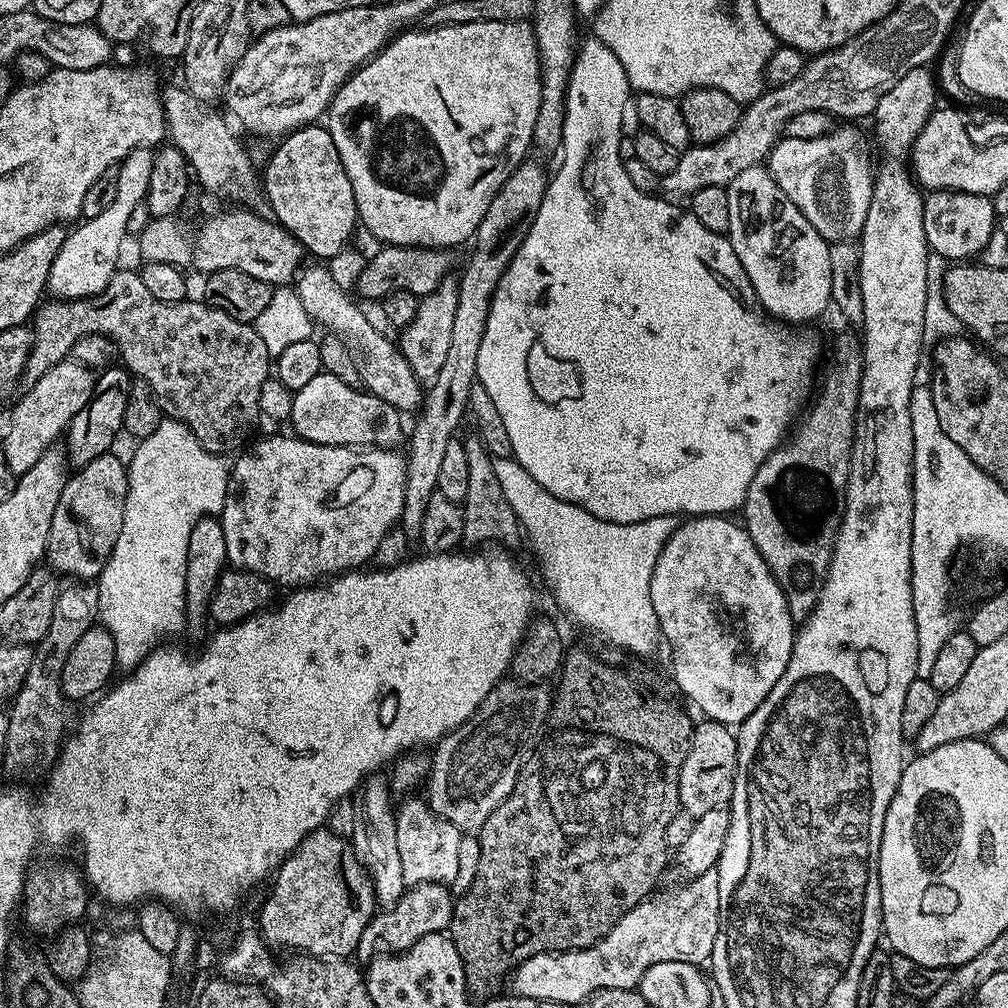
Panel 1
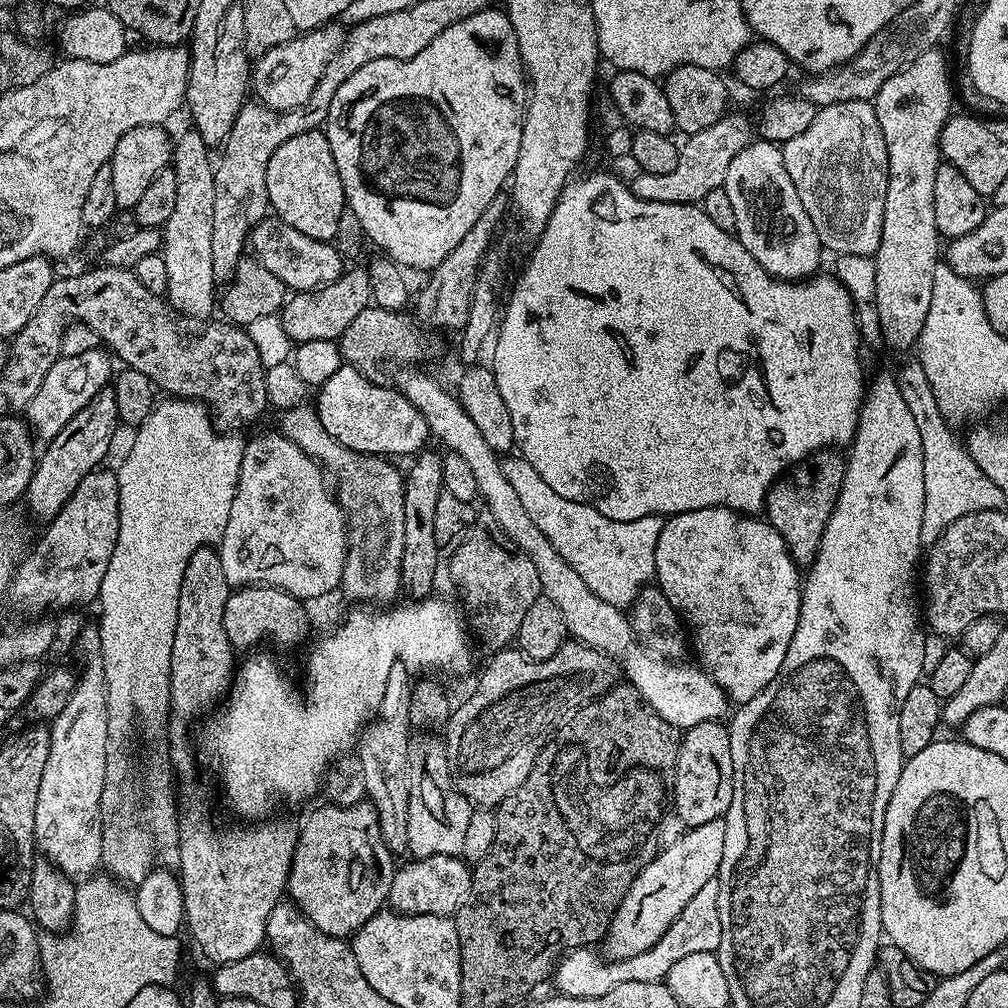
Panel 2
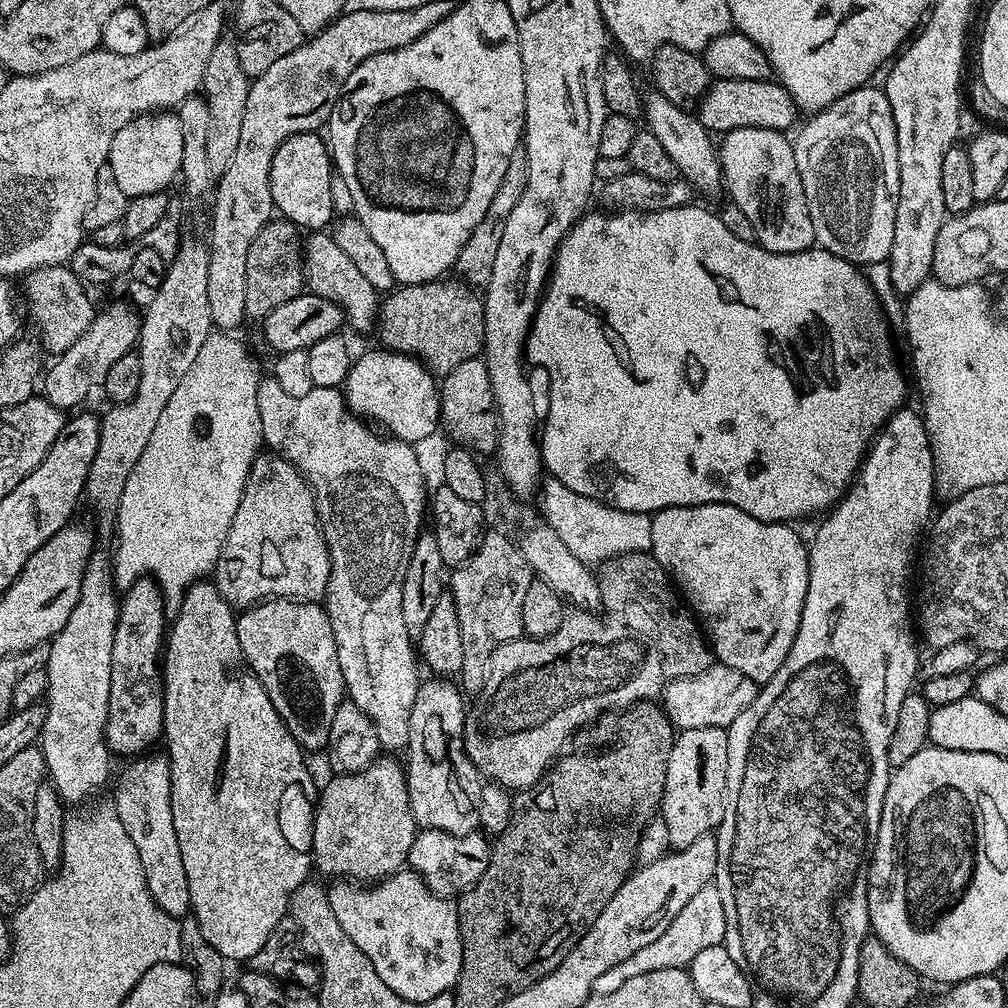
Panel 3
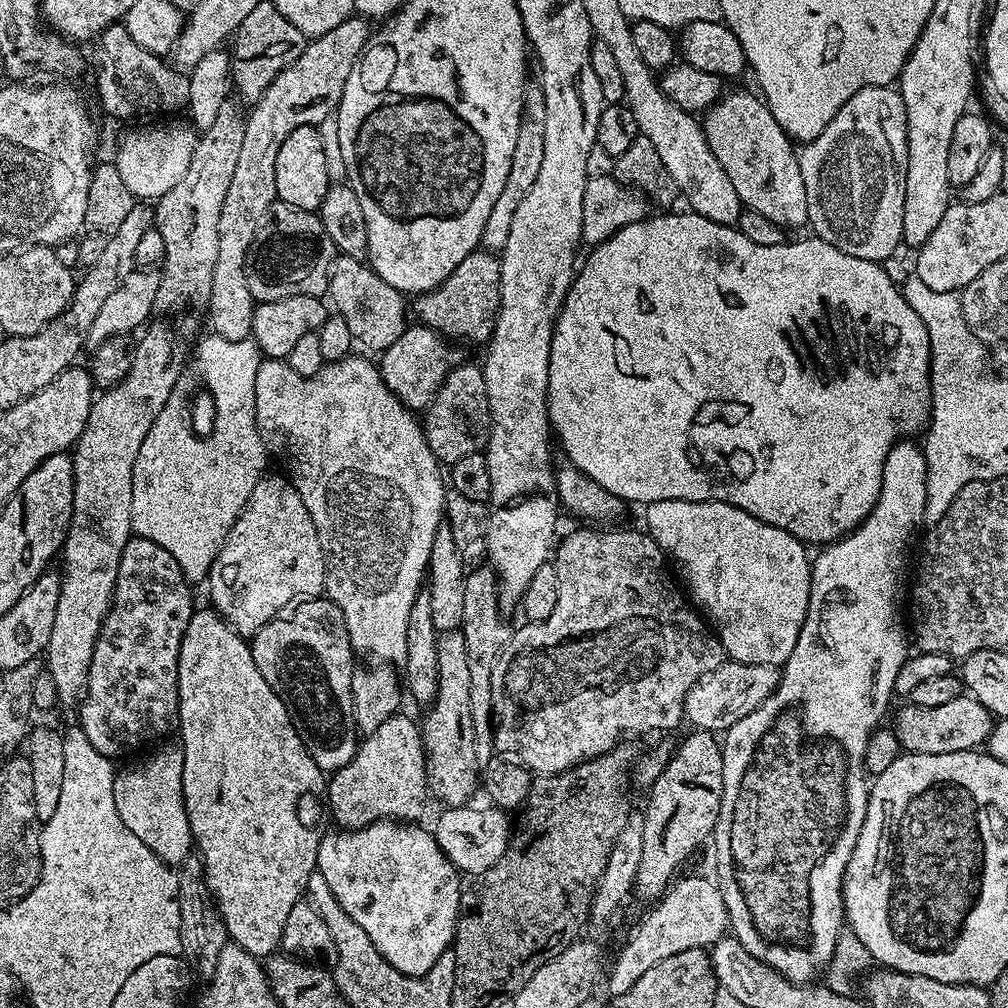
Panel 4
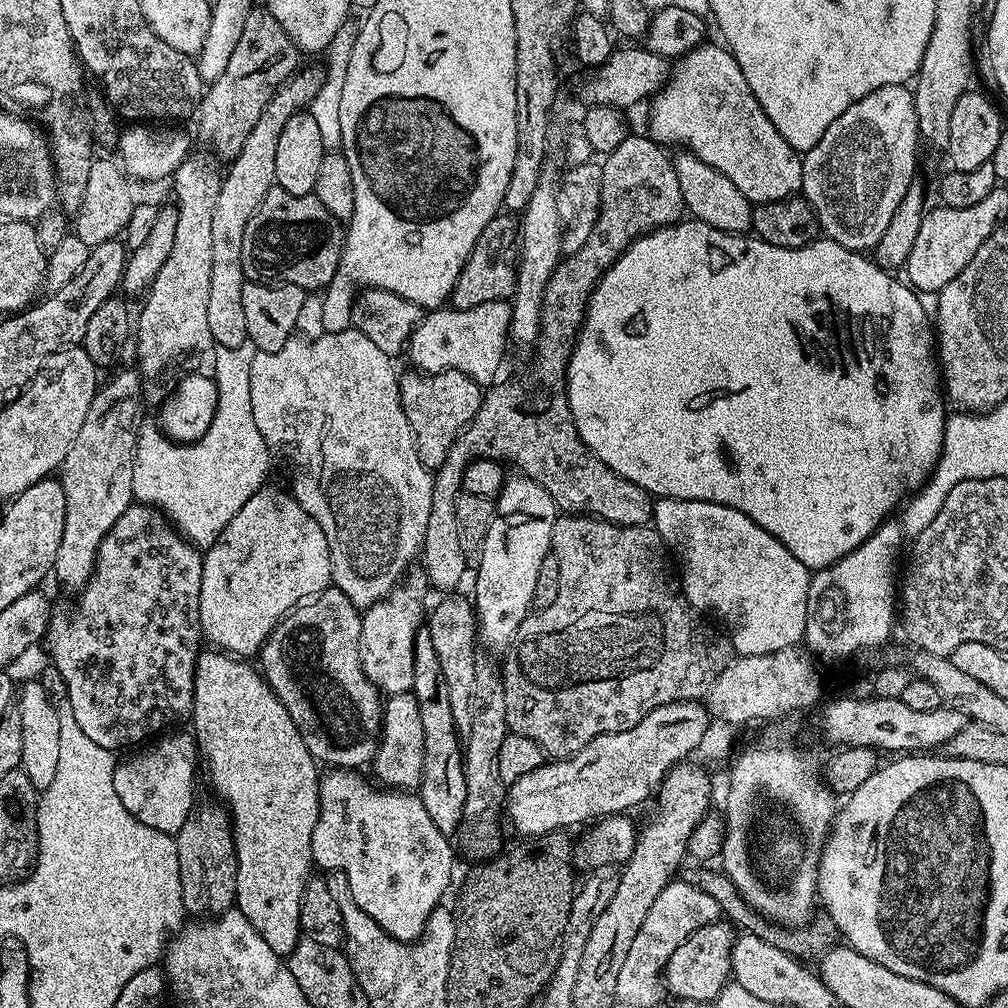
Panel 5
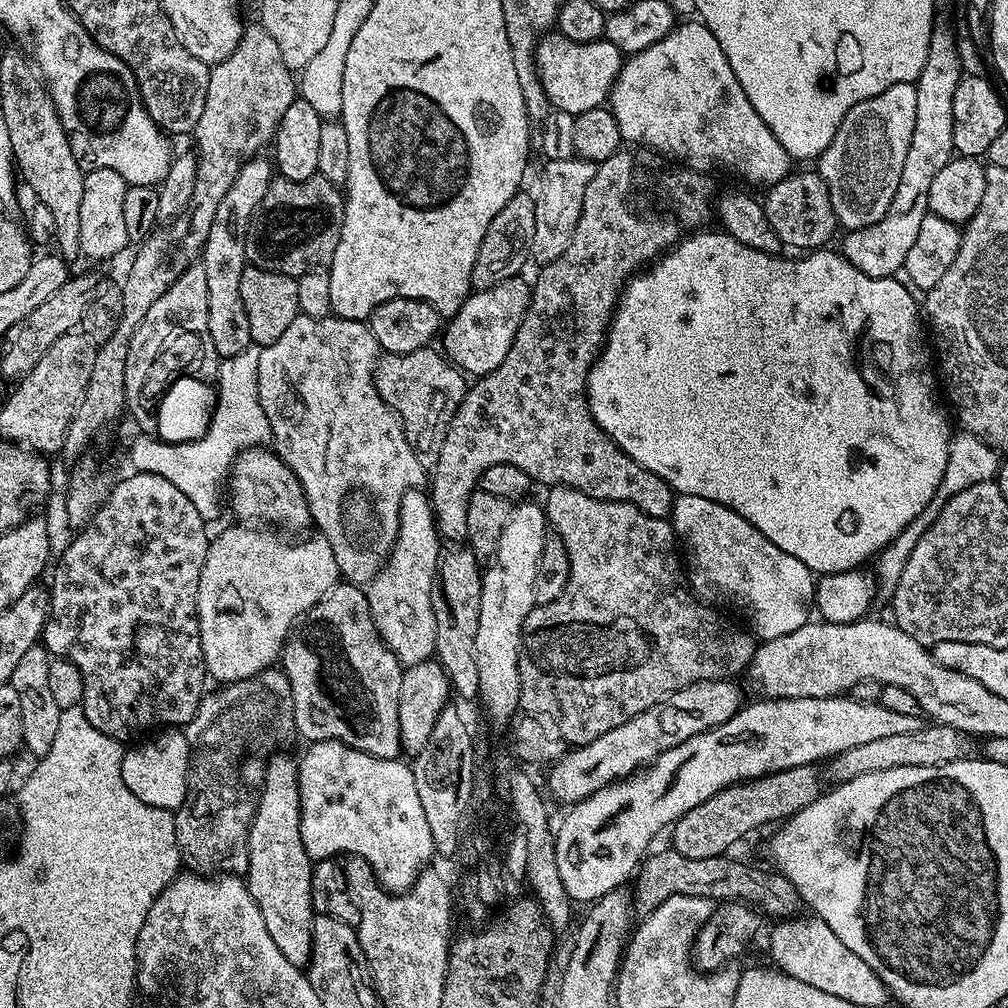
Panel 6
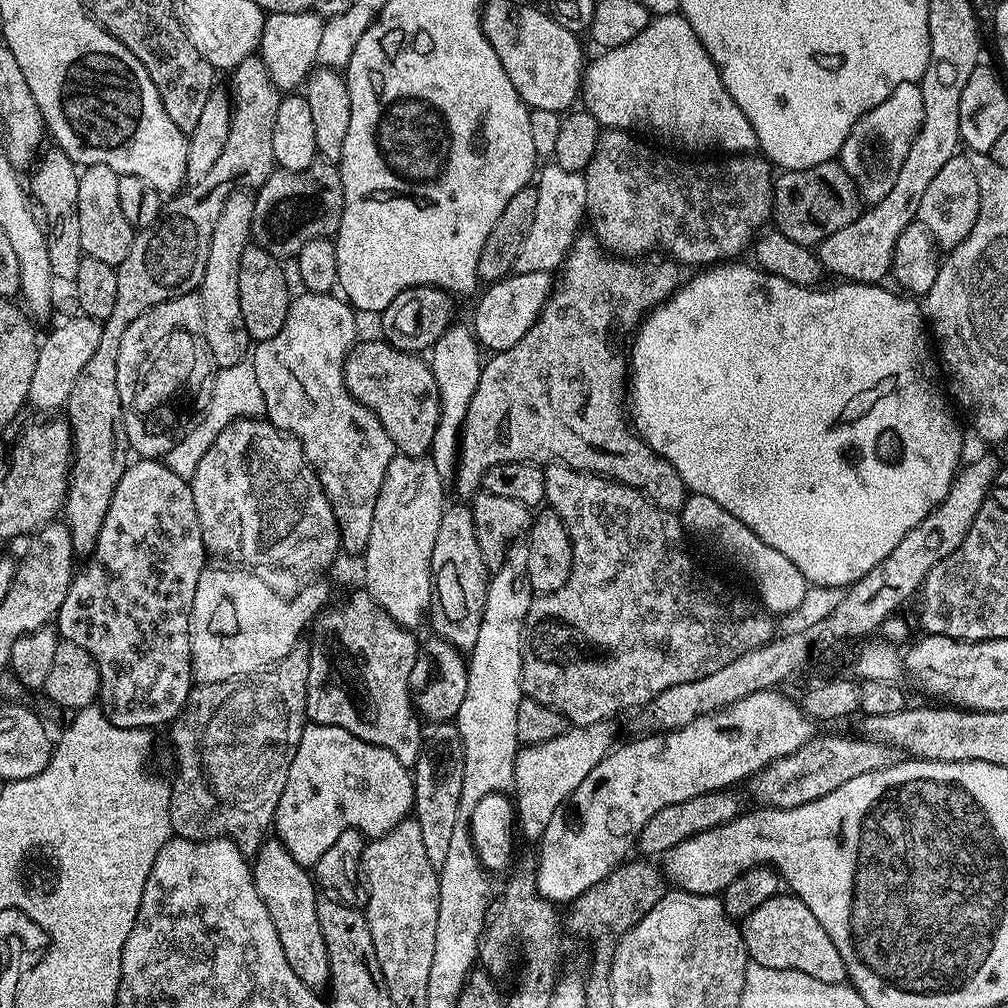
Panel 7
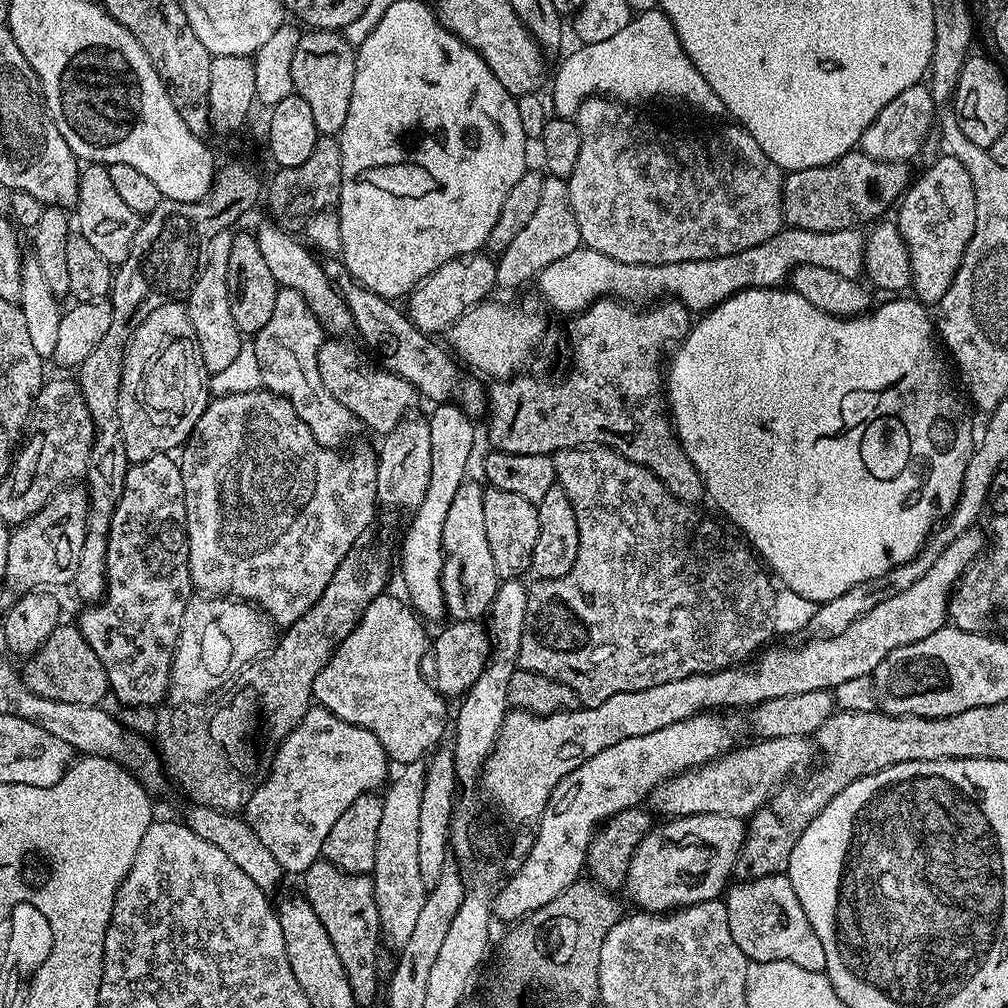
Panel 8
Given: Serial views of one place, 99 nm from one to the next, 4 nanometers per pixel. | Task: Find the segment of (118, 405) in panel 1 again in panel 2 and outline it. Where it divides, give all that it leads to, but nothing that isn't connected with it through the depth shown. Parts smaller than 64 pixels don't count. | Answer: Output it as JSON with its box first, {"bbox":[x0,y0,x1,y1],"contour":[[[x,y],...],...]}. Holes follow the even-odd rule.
{"bbox":[26,386,120,522],"contour":[[[105,386],[89,404],[78,410],[78,414],[74,414],[74,418],[70,418],[70,422],[66,422],[66,426],[62,426],[62,430],[58,430],[53,440],[47,441],[45,448],[48,449],[39,453],[36,470],[30,478],[26,493],[29,510],[41,522],[53,520],[74,494],[78,482],[103,465],[100,463],[116,436],[116,424],[120,423],[114,390],[111,386]]]}

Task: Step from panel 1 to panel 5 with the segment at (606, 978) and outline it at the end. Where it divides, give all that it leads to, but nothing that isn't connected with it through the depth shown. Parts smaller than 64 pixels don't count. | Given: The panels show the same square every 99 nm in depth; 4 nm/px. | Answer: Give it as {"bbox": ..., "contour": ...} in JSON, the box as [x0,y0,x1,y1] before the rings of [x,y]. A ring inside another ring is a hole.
{"bbox":[616,879,722,1005],"contour":[[[673,879],[672,883],[658,894],[654,906],[650,906],[650,914],[646,914],[646,922],[642,922],[642,930],[634,937],[630,945],[630,954],[626,954],[626,962],[618,974],[618,990],[616,996],[623,996],[629,1004],[648,1005],[658,995],[664,995],[656,989],[658,975],[664,974],[664,968],[670,962],[670,954],[697,932],[702,926],[717,923],[722,913],[718,902],[706,894],[693,882]]]}

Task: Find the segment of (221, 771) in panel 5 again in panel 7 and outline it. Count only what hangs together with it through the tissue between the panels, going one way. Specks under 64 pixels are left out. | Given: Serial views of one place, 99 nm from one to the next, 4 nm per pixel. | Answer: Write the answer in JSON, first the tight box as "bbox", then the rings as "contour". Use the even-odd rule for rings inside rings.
{"bbox":[250,838,330,994],"contour":[[[276,838],[265,839],[250,867],[258,898],[262,898],[270,914],[270,922],[274,922],[274,930],[278,930],[278,942],[282,942],[282,954],[286,954],[290,970],[298,974],[307,988],[317,994],[323,993],[330,984],[330,966],[326,942],[322,938],[322,926],[318,926],[318,885],[313,873],[294,862],[290,850],[286,850],[286,846]]]}

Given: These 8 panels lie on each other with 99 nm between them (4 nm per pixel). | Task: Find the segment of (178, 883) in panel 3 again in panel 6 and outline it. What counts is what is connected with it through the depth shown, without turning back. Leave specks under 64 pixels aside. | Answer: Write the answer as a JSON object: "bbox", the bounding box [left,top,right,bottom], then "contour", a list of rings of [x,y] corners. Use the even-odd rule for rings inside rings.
{"bbox":[122,726,192,810],"contour":[[[172,726],[167,730],[157,731],[140,742],[137,748],[129,747],[124,753],[122,780],[136,798],[150,806],[169,810],[180,808],[188,793],[188,773],[192,758],[187,731]]]}

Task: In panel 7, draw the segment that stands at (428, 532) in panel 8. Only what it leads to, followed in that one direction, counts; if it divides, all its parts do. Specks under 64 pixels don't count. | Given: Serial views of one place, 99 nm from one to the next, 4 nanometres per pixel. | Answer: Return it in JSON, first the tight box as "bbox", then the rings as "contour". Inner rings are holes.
{"bbox":[428,320,484,482],"contour":[[[458,320],[443,332],[438,342],[433,344],[428,361],[438,382],[440,396],[438,427],[434,430],[428,457],[441,478],[448,482],[455,477],[460,450],[460,429],[464,426],[466,411],[469,410],[470,400],[477,389],[478,379],[481,378],[484,356],[471,327]]]}

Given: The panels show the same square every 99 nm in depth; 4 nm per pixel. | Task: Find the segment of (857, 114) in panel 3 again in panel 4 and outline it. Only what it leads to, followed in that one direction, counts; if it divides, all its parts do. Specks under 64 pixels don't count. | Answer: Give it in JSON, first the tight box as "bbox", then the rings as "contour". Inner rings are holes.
{"bbox":[798,86,908,262],"contour":[[[892,86],[858,90],[858,94],[854,94],[850,98],[850,102],[846,102],[846,106],[842,106],[842,110],[838,110],[838,114],[834,114],[830,126],[826,126],[826,130],[822,130],[822,134],[818,134],[818,138],[807,141],[799,149],[798,155],[800,169],[802,170],[802,182],[806,182],[808,224],[810,228],[816,231],[813,233],[819,239],[830,242],[830,246],[838,246],[838,250],[842,250],[842,254],[854,254],[854,258],[866,258],[867,260],[882,262],[886,258],[897,255],[899,248],[896,247],[901,247],[904,239],[902,234],[902,206],[906,206],[906,170],[908,169],[908,123],[906,122],[906,106],[902,102],[899,91]]]}

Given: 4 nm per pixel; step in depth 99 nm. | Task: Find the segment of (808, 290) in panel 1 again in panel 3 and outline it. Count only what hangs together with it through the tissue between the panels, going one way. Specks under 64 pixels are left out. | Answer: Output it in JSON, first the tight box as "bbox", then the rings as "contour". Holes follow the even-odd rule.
{"bbox":[718,126,816,252],"contour":[[[754,126],[730,130],[729,132],[723,133],[721,140],[724,141],[719,141],[718,151],[720,154],[722,184],[726,192],[728,188],[728,196],[732,202],[737,204],[738,210],[742,210],[742,213],[746,214],[746,218],[750,218],[750,223],[756,235],[755,243],[759,244],[761,248],[765,248],[771,252],[801,252],[802,250],[813,247],[813,245],[816,244],[814,222],[810,222],[810,206],[806,206],[806,190],[802,190],[802,178],[798,174],[798,162],[794,162],[794,150],[792,149],[793,141],[789,139],[785,133],[775,132],[769,128],[755,128]]]}

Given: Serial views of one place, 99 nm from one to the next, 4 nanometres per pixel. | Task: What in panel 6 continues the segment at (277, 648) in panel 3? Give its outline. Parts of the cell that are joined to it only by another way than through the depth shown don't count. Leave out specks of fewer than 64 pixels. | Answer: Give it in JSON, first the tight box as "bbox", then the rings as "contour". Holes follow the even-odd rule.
{"bbox":[282,582,404,760],"contour":[[[351,582],[337,583],[309,610],[298,631],[284,642],[282,671],[288,677],[294,698],[296,732],[304,735],[305,741],[337,740],[354,750],[387,760],[401,755],[398,694],[402,690],[404,668],[379,636],[363,587]]]}

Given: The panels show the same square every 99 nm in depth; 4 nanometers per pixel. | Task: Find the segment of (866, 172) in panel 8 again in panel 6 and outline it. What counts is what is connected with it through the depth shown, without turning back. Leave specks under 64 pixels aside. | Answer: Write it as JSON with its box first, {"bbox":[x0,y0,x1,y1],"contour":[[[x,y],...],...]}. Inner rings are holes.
{"bbox":[763,171,838,250],"contour":[[[793,171],[785,180],[779,180],[767,189],[768,197],[763,197],[764,213],[774,230],[778,234],[781,245],[796,250],[820,250],[835,232],[838,232],[836,215],[830,204],[828,188],[823,178],[815,171]]]}

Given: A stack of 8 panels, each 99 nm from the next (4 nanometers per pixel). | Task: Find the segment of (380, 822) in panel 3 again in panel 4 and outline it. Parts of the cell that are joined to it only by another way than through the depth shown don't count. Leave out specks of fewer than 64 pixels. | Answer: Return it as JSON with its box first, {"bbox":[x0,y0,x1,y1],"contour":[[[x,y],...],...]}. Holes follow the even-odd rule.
{"bbox":[326,715,430,829],"contour":[[[402,715],[386,718],[376,730],[367,733],[359,741],[354,758],[331,773],[326,784],[326,804],[331,819],[333,816],[341,829],[364,828],[375,820],[423,821],[424,807],[430,801],[424,738],[421,725]]]}

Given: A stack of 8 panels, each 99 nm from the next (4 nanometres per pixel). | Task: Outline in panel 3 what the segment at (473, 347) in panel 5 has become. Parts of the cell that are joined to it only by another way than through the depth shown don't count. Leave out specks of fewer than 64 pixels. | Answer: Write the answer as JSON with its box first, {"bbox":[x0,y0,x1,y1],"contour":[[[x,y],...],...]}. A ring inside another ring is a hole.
{"bbox":[342,346,441,446],"contour":[[[376,346],[373,352],[364,352],[361,356],[359,353],[353,359],[342,391],[348,407],[357,416],[375,422],[389,437],[404,440],[413,446],[427,438],[428,428],[441,423],[437,377],[415,356],[409,356],[406,352]]]}

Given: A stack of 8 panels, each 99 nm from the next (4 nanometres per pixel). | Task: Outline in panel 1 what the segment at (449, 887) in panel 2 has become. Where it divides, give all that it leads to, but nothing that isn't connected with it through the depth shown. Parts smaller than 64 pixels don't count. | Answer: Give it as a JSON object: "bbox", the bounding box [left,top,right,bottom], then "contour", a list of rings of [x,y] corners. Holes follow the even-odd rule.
{"bbox":[354,884,454,962],"contour":[[[413,884],[398,898],[398,902],[383,910],[377,911],[366,930],[362,930],[362,938],[358,942],[354,956],[357,961],[368,962],[385,949],[389,953],[405,952],[418,938],[426,938],[426,934],[444,932],[452,923],[454,897],[442,884]]]}

